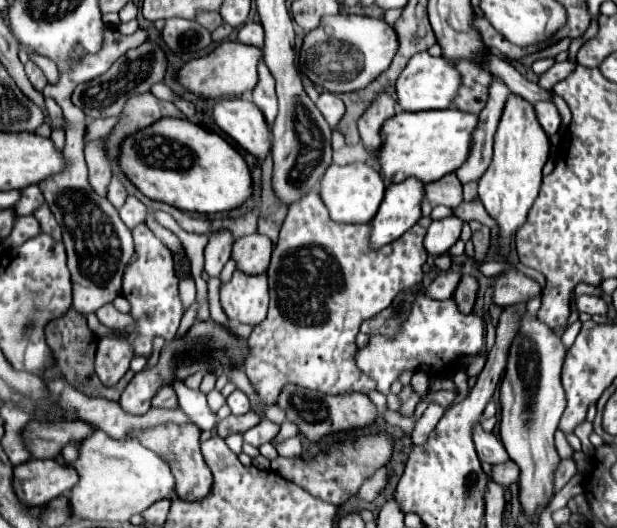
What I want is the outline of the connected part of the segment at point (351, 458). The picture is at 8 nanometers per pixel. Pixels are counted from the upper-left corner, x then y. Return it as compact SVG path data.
M387 433L365 435L365 437L359 437L357 441L347 441L339 447L333 447L329 453L323 453L313 461L277 457L271 461L271 469L283 475L285 479L291 479L293 483L299 483L303 489L311 491L311 495L315 497L333 505L343 505L361 487L363 477L371 477L375 469L389 463L391 451L393 451L393 445Z

